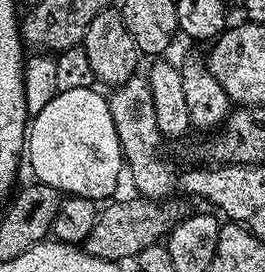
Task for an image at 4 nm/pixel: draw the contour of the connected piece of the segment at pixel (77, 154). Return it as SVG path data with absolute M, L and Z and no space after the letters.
M93 87L75 88L70 91L58 92L50 100L50 104L46 104L46 108L42 108L42 112L38 112L31 119L28 132L26 135L26 162L32 165L32 178L42 184L50 184L50 188L60 191L64 196L75 196L78 198L90 198L93 200L108 200L116 193L116 185L120 182L120 168L122 172L122 155L120 148L120 140L118 132L115 130L114 117L111 115L111 108L109 106L109 99L100 95L98 89Z

